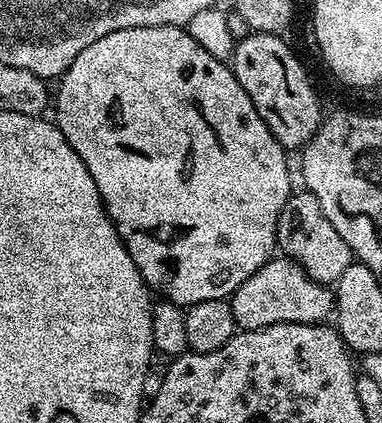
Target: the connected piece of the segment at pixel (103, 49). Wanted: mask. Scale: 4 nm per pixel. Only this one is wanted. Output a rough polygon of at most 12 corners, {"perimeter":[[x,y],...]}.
{"perimeter":[[186,27],[53,92],[152,293],[276,255],[288,153]]}

